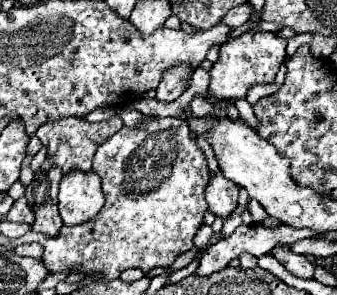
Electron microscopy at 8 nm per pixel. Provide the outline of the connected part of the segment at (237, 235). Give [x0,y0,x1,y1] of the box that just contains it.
[197,224,319,276]

